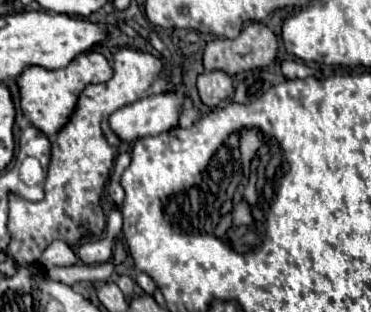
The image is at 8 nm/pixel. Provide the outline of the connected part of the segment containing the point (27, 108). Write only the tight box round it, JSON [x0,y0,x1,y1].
[17,50,113,138]

